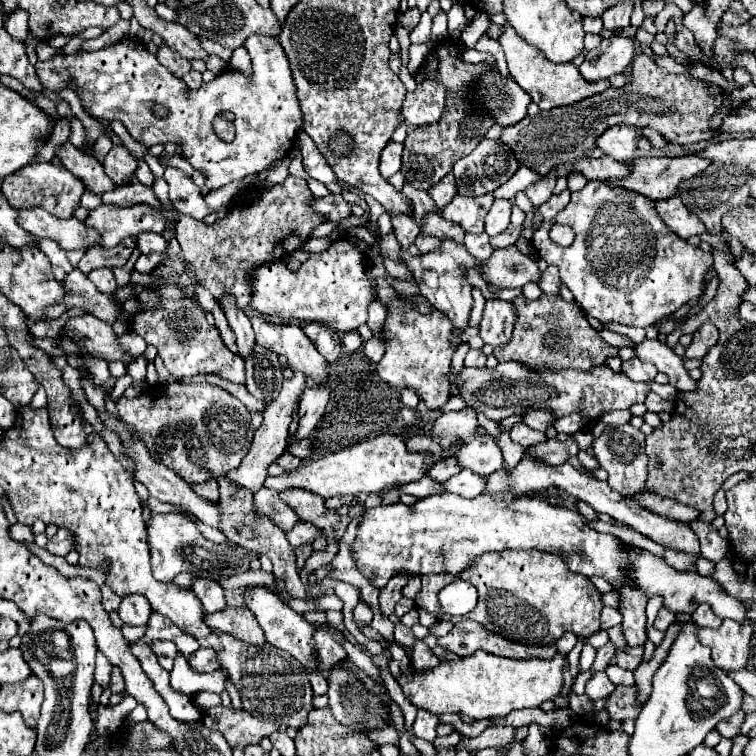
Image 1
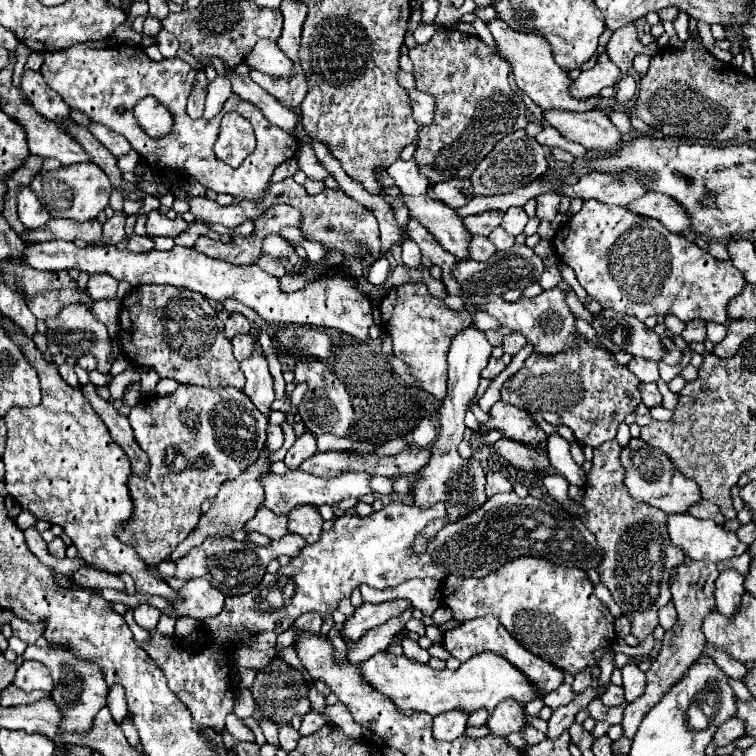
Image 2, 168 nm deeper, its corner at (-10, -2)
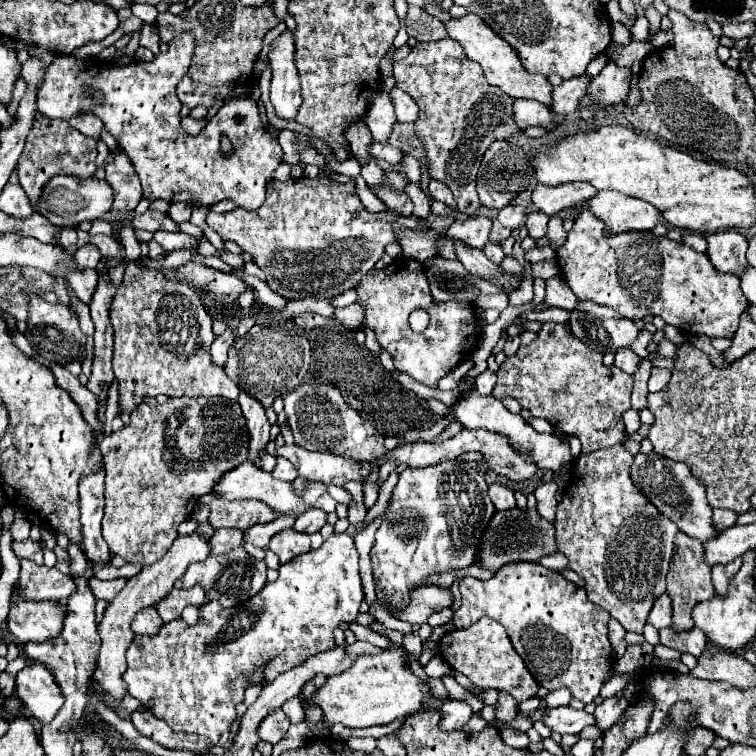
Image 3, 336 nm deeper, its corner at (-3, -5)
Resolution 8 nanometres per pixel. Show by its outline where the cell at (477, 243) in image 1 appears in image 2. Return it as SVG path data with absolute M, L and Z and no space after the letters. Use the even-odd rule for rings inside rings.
M496 228L496 230L490 234L490 238L492 238L492 244L496 246L496 250L508 250L508 248L514 244L514 236L504 234L502 228Z

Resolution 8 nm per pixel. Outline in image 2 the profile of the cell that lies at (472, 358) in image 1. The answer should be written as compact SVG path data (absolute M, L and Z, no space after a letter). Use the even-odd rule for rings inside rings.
M490 358L488 366L484 368L482 378L496 378L502 370L504 370L504 362L502 362L502 360L496 360L496 358Z

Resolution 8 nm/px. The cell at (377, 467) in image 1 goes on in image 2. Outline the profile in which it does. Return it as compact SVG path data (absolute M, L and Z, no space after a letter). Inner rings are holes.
M298 470L288 472L284 476L268 474L268 476L262 478L264 496L266 496L264 506L270 508L276 514L288 514L294 506L300 506L300 504L314 504L314 506L328 504L328 506L334 506L334 504L340 504L346 498L360 498L360 496L366 496L366 494L374 494L372 488L370 488L370 480L372 480L372 474L368 474L368 472L344 472L344 474L338 474L338 476L332 476L332 478L318 478L318 476L312 476L312 474L306 474L306 472L298 472Z

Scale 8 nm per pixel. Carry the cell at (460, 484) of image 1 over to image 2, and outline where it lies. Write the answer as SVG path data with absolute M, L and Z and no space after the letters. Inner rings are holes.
M486 472L486 496L494 496L498 492L512 492L512 484L500 472Z

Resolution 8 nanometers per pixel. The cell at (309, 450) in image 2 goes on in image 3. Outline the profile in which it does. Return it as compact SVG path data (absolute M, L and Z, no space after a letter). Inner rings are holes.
M277 457L277 465L275 465L275 469L271 473L273 473L273 477L277 477L281 481L289 481L289 483L297 477L297 469L283 457Z

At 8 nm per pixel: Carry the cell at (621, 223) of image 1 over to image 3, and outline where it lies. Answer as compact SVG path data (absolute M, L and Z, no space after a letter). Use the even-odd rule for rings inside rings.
M583 211L573 229L567 235L565 245L557 251L557 263L567 279L567 285L581 301L595 301L615 309L619 315L629 319L643 319L645 315L659 315L665 323L679 327L685 333L713 337L733 337L739 325L739 315L745 311L749 301L741 293L739 277L731 273L719 273L713 269L705 253L697 253L685 243L671 241L667 237L657 237L651 231L621 233L615 237L603 237L603 223L593 217L593 213Z

